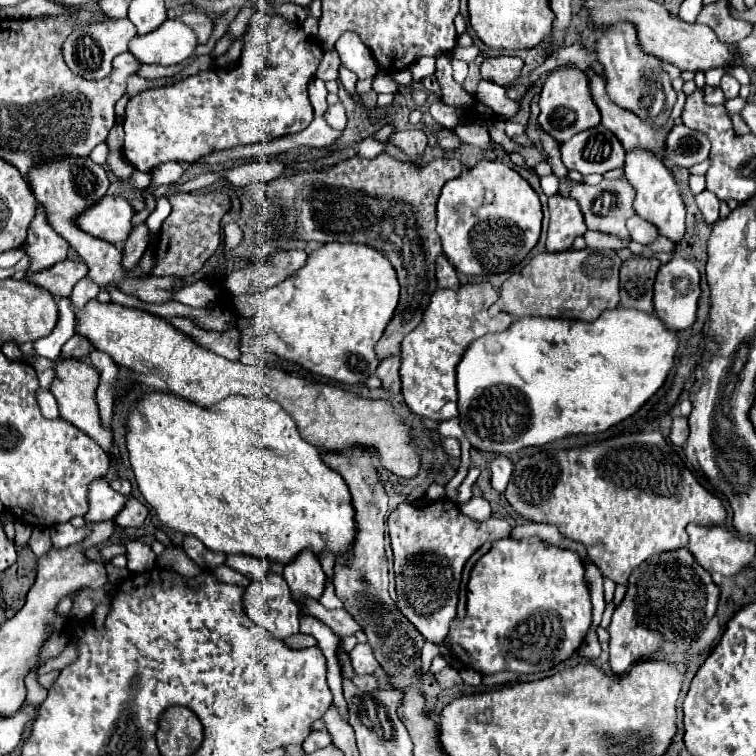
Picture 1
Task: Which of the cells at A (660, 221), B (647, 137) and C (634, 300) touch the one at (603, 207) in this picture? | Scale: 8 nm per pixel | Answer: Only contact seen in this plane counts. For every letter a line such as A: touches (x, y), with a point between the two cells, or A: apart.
A: touches (634, 193)
B: apart
C: apart

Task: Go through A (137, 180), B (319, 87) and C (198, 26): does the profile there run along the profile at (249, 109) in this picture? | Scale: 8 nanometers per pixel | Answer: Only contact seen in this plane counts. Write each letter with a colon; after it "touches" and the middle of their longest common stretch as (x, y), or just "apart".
A: touches (141, 170)
B: touches (308, 96)
C: apart

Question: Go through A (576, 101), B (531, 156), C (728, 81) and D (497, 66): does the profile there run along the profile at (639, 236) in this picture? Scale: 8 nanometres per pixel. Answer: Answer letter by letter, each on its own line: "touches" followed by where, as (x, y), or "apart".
A: apart
B: apart
C: apart
D: apart

